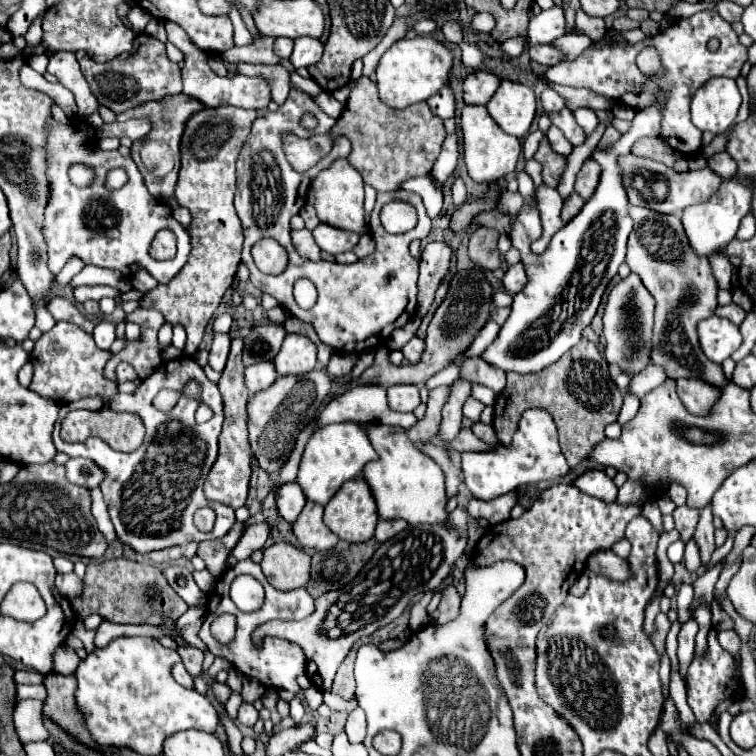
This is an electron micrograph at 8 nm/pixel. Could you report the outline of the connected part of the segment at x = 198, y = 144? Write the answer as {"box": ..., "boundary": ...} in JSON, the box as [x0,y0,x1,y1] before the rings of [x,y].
{"box":[141,108,255,356],"boundary":[[[213,108],[195,112],[181,136],[181,170],[175,186],[175,198],[179,206],[189,208],[193,220],[189,234],[193,238],[193,250],[183,270],[173,282],[159,284],[151,290],[141,306],[159,310],[167,322],[179,324],[187,332],[185,354],[193,356],[201,342],[207,322],[213,318],[223,294],[231,288],[233,276],[241,262],[243,228],[233,208],[235,194],[235,160],[255,120],[255,110],[245,108]]]}

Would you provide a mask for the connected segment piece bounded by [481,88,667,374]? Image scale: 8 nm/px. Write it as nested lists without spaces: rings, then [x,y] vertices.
[[[659,88],[653,96],[653,104],[635,112],[631,128],[609,148],[595,148],[591,158],[601,166],[601,178],[595,194],[585,202],[581,212],[567,222],[555,234],[543,254],[533,254],[527,242],[527,208],[519,212],[521,218],[515,220],[511,228],[511,242],[521,252],[529,280],[527,286],[513,296],[511,314],[501,326],[499,336],[481,354],[481,358],[503,370],[531,374],[539,372],[553,362],[557,362],[569,348],[581,340],[581,330],[591,324],[601,296],[607,284],[617,274],[619,264],[625,262],[627,238],[633,230],[633,218],[629,216],[629,198],[623,186],[623,170],[619,166],[619,156],[629,154],[631,144],[643,136],[654,137],[661,134],[661,114],[665,110],[667,94]]]

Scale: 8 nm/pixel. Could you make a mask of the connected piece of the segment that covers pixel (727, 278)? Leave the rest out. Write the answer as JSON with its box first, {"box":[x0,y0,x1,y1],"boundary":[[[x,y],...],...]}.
{"box":[709,250,735,290],"boundary":[[[719,250],[719,252],[711,254],[709,262],[711,262],[711,268],[713,268],[713,276],[715,276],[715,280],[717,280],[717,286],[729,290],[729,288],[731,288],[731,276],[733,276],[733,272],[735,272],[735,266],[729,262],[725,250],[723,250],[723,252]]]}

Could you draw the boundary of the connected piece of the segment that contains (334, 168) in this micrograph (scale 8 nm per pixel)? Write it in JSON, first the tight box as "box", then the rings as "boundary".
{"box":[313,160,367,234],"boundary":[[[337,160],[327,170],[321,170],[313,182],[313,192],[315,192],[315,212],[323,224],[357,234],[365,232],[367,218],[363,210],[363,178],[353,166],[349,166],[347,160]]]}

